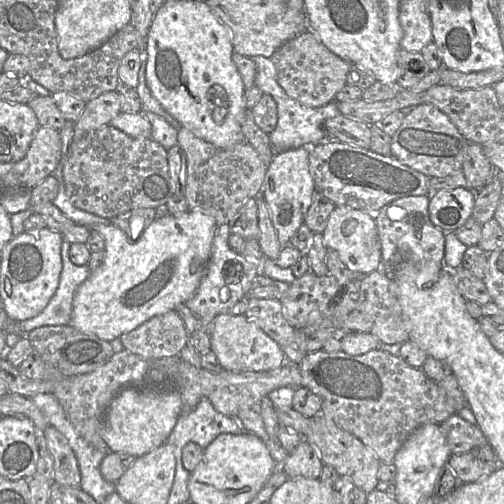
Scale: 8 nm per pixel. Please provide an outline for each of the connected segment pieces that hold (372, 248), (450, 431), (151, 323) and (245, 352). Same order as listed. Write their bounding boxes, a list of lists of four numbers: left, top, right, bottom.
[[323,206,382,275],[440,414,489,454],[120,310,188,361],[209,313,287,372]]

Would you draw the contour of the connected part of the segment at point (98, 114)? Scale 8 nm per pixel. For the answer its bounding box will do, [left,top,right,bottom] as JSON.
[73,91,121,140]

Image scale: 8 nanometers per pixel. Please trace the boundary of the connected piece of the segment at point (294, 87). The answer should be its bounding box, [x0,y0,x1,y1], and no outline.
[270,29,351,107]

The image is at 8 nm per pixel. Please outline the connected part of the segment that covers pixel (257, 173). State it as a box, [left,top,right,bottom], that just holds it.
[178,126,267,226]

